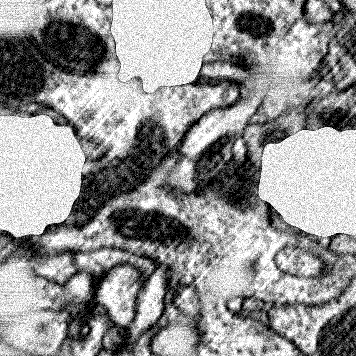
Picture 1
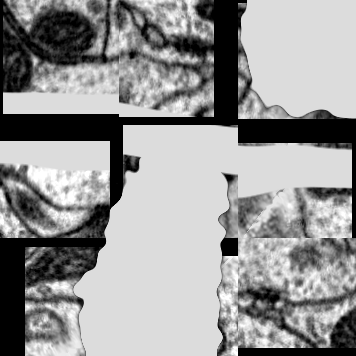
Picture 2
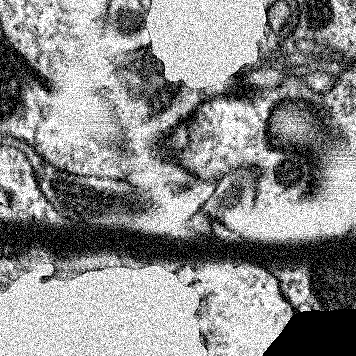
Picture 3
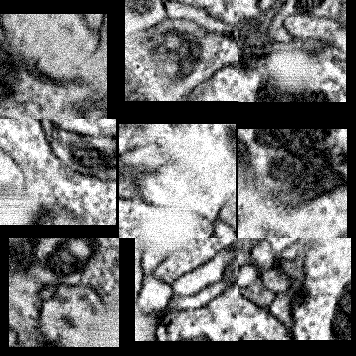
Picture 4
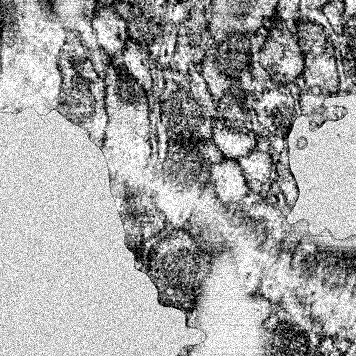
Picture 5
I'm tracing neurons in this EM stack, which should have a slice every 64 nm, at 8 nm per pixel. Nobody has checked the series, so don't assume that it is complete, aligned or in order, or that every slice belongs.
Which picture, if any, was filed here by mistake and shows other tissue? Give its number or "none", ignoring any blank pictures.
5

